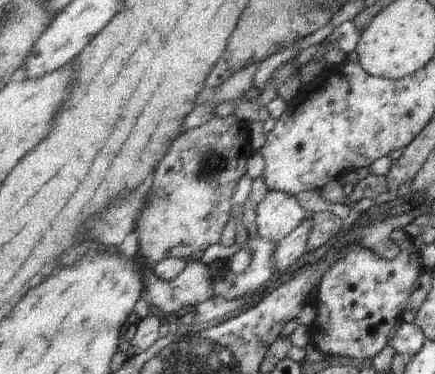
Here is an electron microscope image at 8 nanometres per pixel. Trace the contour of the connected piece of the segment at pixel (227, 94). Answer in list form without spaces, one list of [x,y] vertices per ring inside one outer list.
[[[250,64],[242,68],[240,72],[237,72],[219,87],[210,88],[207,86],[205,91],[201,91],[201,97],[199,97],[196,105],[207,102],[219,105],[243,97],[248,89],[253,88],[253,75],[257,71],[257,66],[258,64]]]

